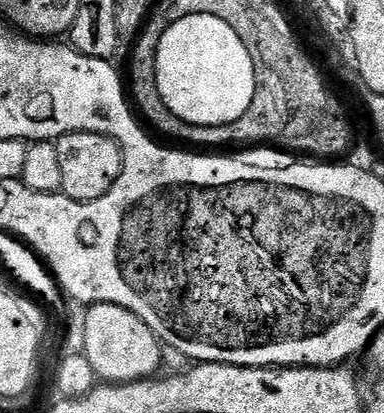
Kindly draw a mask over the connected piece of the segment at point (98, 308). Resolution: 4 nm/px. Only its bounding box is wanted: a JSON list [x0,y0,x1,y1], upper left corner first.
[84,303,162,384]

